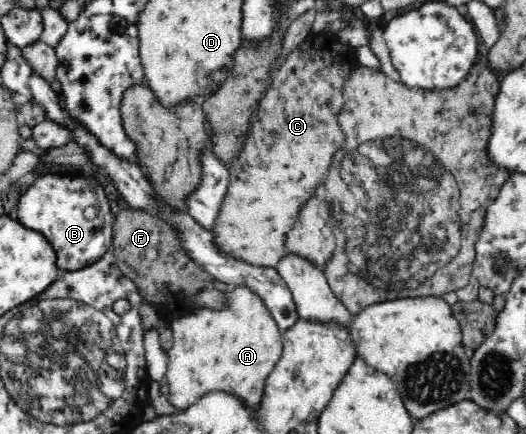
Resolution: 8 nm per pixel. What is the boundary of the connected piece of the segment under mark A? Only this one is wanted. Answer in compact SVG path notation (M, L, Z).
M247 284L229 285L224 299L226 300L220 308L196 308L169 322L173 331L173 344L168 349L169 361L165 374L170 385L167 397L179 410L189 407L198 397L211 390L235 393L237 397L243 397L241 400L245 404L249 403L247 406L253 411L261 408L266 377L282 354L282 331L261 296Z

